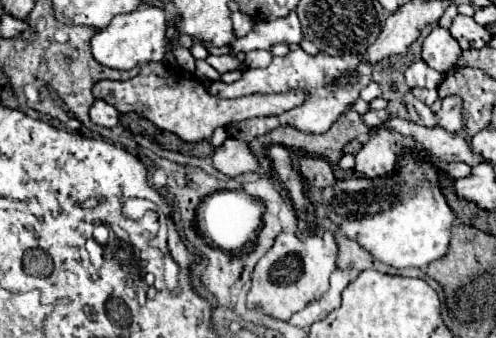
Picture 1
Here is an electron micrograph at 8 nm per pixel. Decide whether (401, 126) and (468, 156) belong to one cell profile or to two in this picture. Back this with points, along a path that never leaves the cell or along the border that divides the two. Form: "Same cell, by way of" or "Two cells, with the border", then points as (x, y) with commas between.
Same cell, by way of (451, 149)

